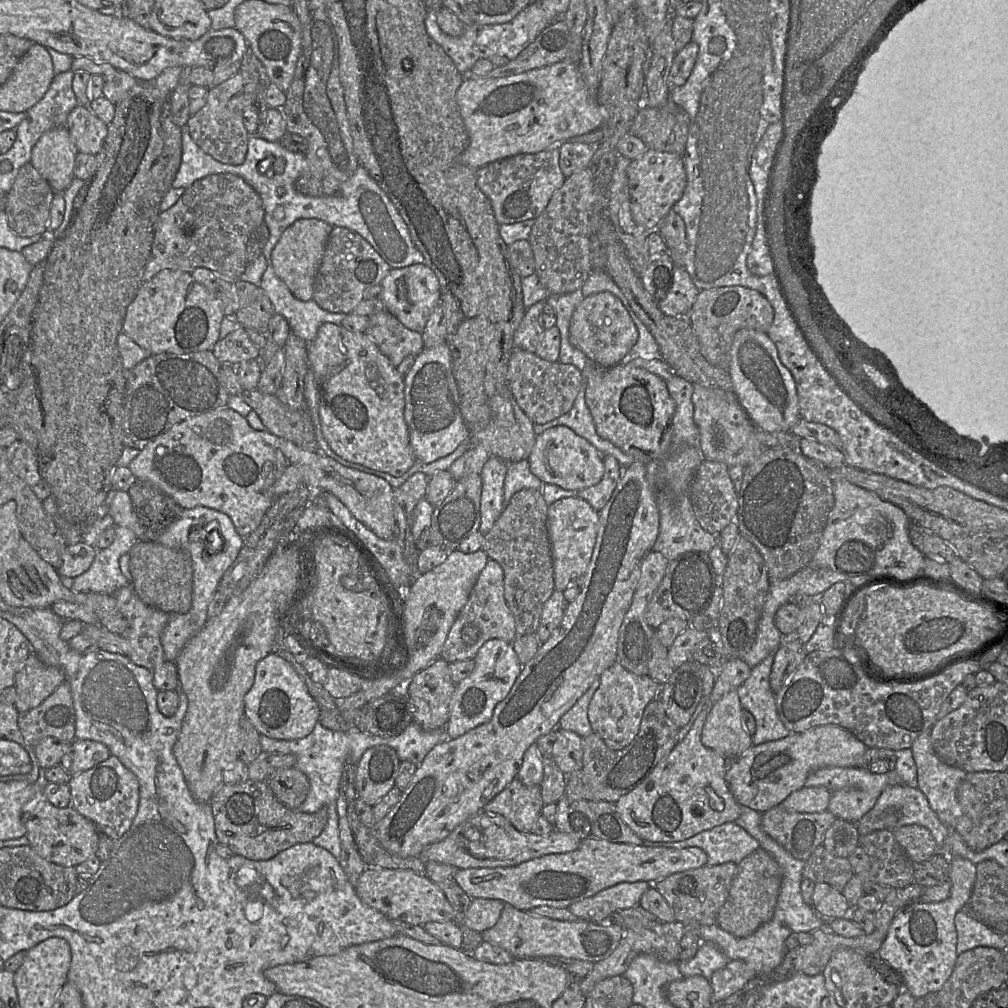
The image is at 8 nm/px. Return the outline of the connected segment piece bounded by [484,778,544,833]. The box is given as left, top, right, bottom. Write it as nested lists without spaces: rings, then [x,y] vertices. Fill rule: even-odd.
[[[515,778],[484,807],[487,813],[496,813],[505,817],[520,832],[532,832],[537,818],[544,806],[540,785],[526,785]]]

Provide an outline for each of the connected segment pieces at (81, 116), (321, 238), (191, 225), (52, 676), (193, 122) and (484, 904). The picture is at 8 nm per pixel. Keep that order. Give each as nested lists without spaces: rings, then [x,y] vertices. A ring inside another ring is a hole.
[[[76,105],[67,116],[66,127],[80,153],[96,155],[108,133],[108,125],[89,108]]]
[[[298,219],[284,230],[271,252],[275,274],[298,300],[309,301],[313,298],[316,272],[321,264],[332,229],[330,224],[319,219]]]
[[[213,174],[195,181],[172,207],[160,211],[142,282],[164,269],[191,273],[200,267],[212,270],[228,280],[239,280],[248,265],[246,245],[249,235],[264,223],[264,214],[259,194],[240,176]]]
[[[31,653],[15,675],[16,702],[19,713],[39,706],[65,681],[61,669],[46,666]]]
[[[242,71],[209,88],[205,106],[187,122],[191,138],[206,154],[224,164],[240,165],[244,162],[250,134],[243,124],[243,112],[254,104],[257,89],[256,82]]]
[[[472,899],[463,919],[463,924],[474,931],[482,933],[497,923],[505,904],[498,899]]]

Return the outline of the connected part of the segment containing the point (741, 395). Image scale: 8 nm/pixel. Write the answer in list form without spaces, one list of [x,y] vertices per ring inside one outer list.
[[[753,329],[737,331],[729,358],[727,371],[733,384],[733,393],[753,424],[769,433],[791,432],[801,418],[796,384],[791,372],[781,363],[777,349],[767,334]]]

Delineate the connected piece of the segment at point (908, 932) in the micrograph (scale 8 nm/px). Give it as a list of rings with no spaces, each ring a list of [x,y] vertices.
[[[953,857],[950,861],[950,894],[940,902],[915,901],[901,908],[894,916],[888,934],[879,949],[878,956],[899,971],[904,978],[904,990],[915,999],[927,994],[938,993],[951,976],[957,958],[957,931],[955,927],[956,913],[966,907],[976,880],[976,864],[967,858]]]

